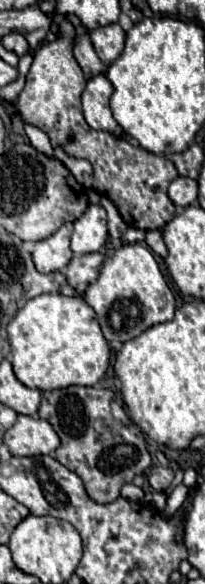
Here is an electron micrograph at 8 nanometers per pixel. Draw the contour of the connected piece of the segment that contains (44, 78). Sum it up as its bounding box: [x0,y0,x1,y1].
[17,22,179,230]

